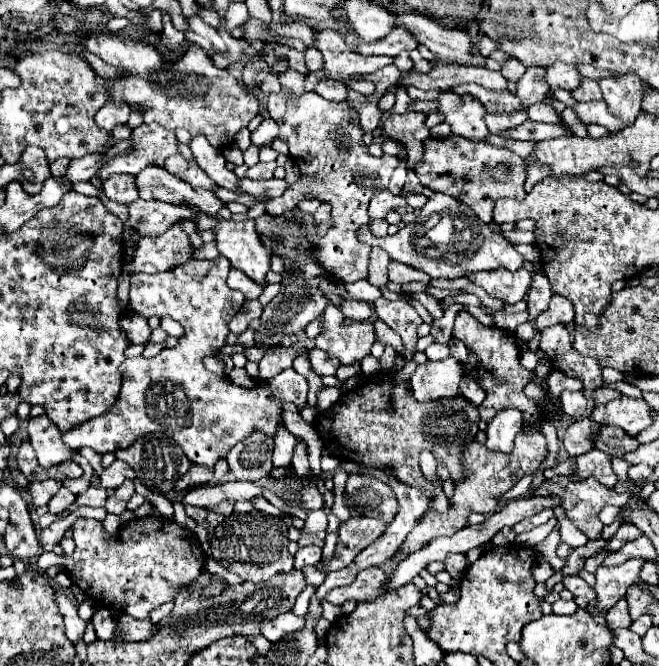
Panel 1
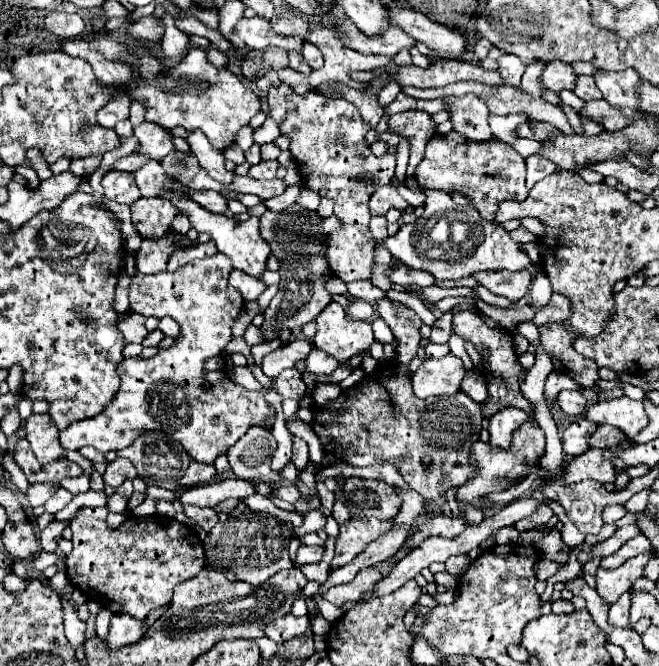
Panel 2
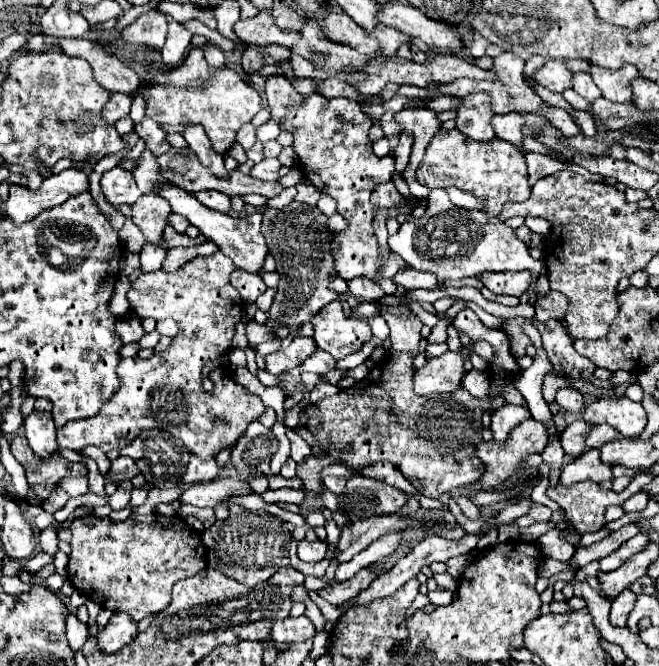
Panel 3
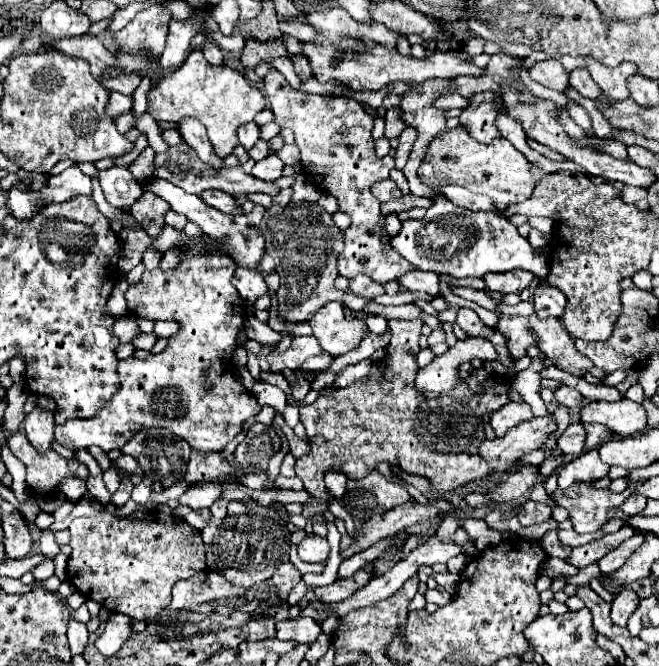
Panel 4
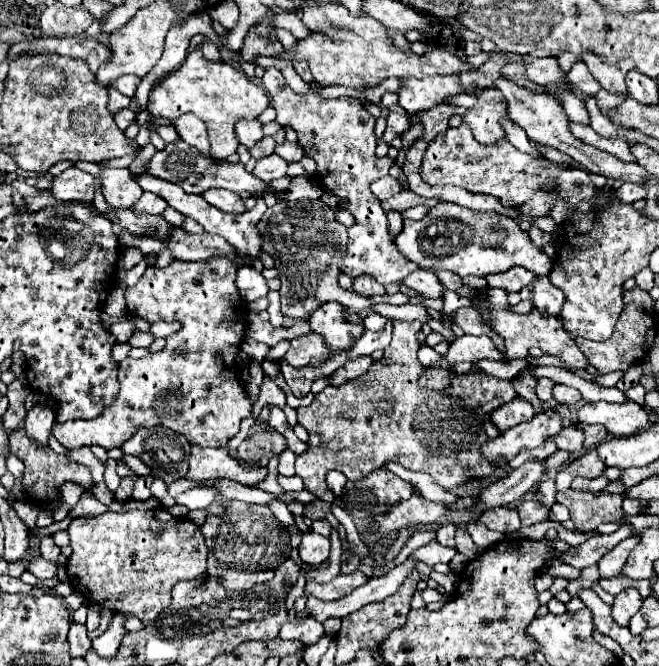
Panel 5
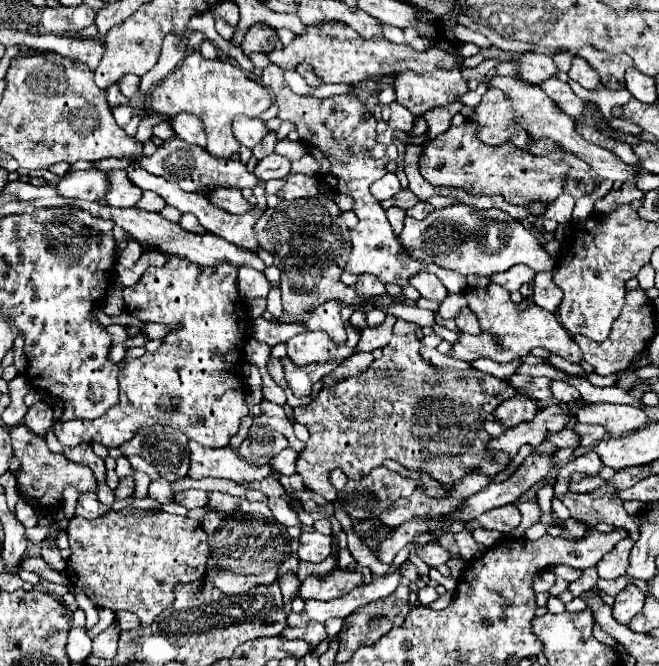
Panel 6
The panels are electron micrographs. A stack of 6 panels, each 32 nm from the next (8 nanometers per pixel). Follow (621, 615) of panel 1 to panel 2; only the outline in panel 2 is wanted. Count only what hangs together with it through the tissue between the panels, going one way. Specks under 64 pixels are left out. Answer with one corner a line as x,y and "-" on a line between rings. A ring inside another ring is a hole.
626,592
626,594
620,596
620,600
618,600
616,604
610,606
610,612
608,612
608,624
618,626
618,628
630,626
628,612
630,612
630,594

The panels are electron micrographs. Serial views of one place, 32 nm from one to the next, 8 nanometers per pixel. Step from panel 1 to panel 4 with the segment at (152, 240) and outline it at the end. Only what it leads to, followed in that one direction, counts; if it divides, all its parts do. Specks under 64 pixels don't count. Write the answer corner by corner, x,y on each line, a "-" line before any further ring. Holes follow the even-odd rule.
152,248
142,254
142,264
144,264
146,270
158,268
158,266
160,266
160,260
162,260
162,252
156,252
156,250
152,250

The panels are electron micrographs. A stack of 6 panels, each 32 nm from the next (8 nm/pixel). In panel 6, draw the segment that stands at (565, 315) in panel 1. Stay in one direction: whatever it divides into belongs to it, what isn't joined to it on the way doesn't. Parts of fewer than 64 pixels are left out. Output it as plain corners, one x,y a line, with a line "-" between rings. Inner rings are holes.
540,272
536,274
534,282
532,282
532,300
548,310
548,312
558,312
560,300
562,300
562,292
560,288
552,282
552,272

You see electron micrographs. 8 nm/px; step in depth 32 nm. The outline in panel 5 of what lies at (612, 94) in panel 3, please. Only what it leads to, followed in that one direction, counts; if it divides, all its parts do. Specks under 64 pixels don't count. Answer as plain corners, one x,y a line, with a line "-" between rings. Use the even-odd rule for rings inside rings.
592,52
582,54
582,60
588,66
588,70
594,72
594,78
600,82
600,86
604,90
608,90
612,94
626,94
624,78
630,70
636,68
632,60
620,60
618,64
610,66
610,64
604,64
602,56
596,56

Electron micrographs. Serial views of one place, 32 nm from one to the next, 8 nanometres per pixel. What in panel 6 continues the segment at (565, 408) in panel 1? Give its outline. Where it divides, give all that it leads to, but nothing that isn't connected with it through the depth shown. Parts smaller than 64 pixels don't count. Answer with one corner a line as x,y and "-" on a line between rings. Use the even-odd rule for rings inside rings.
560,380
552,382
552,394
558,402
564,402
564,404
574,404
580,400
580,392
576,388
568,386
566,382
560,382

